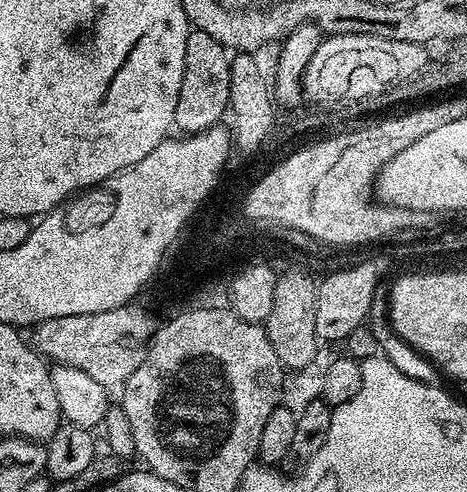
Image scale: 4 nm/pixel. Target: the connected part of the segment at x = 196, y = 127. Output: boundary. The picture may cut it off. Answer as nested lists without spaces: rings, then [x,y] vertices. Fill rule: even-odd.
[[[196,32],[189,34],[185,42],[185,78],[181,78],[181,94],[177,98],[174,127],[183,134],[204,132],[206,128],[214,128],[224,119],[231,102],[231,56],[217,38],[209,38],[209,34]]]

